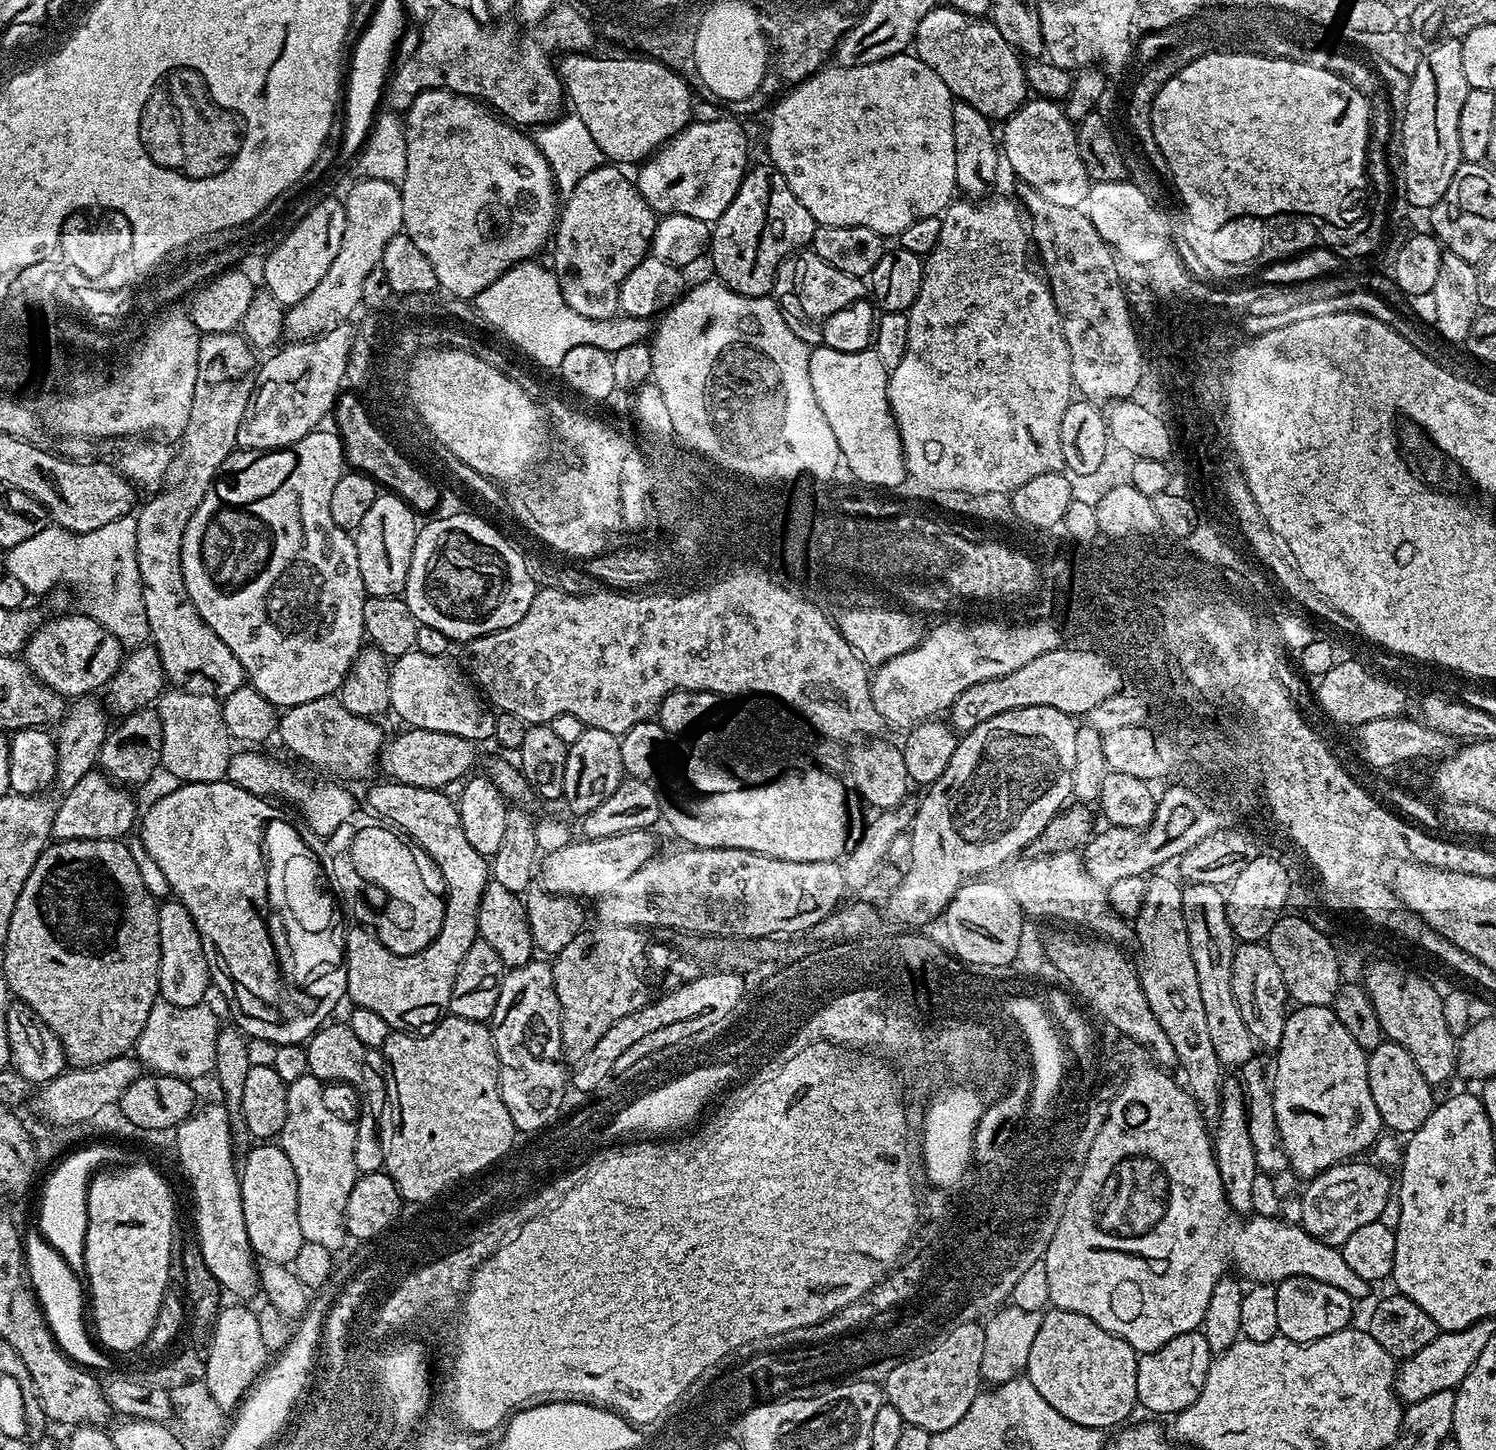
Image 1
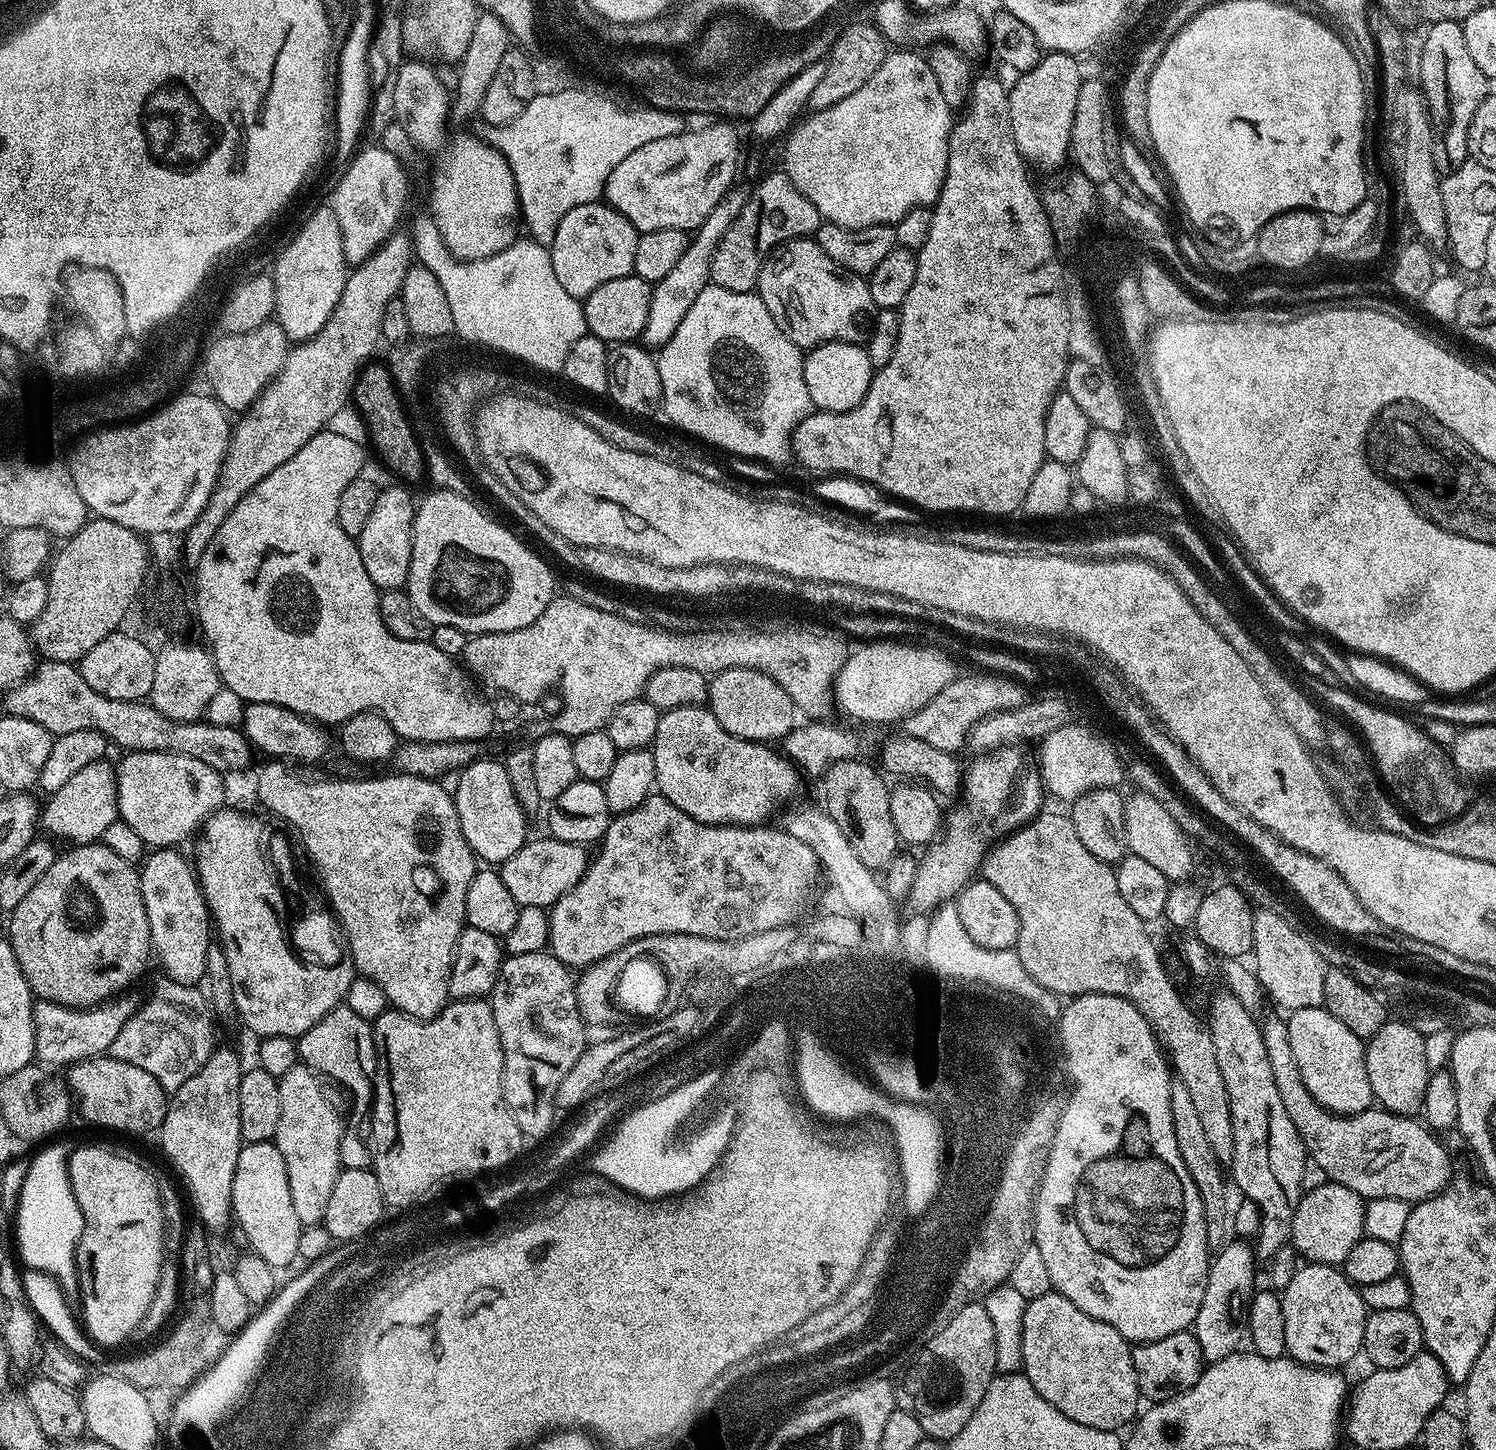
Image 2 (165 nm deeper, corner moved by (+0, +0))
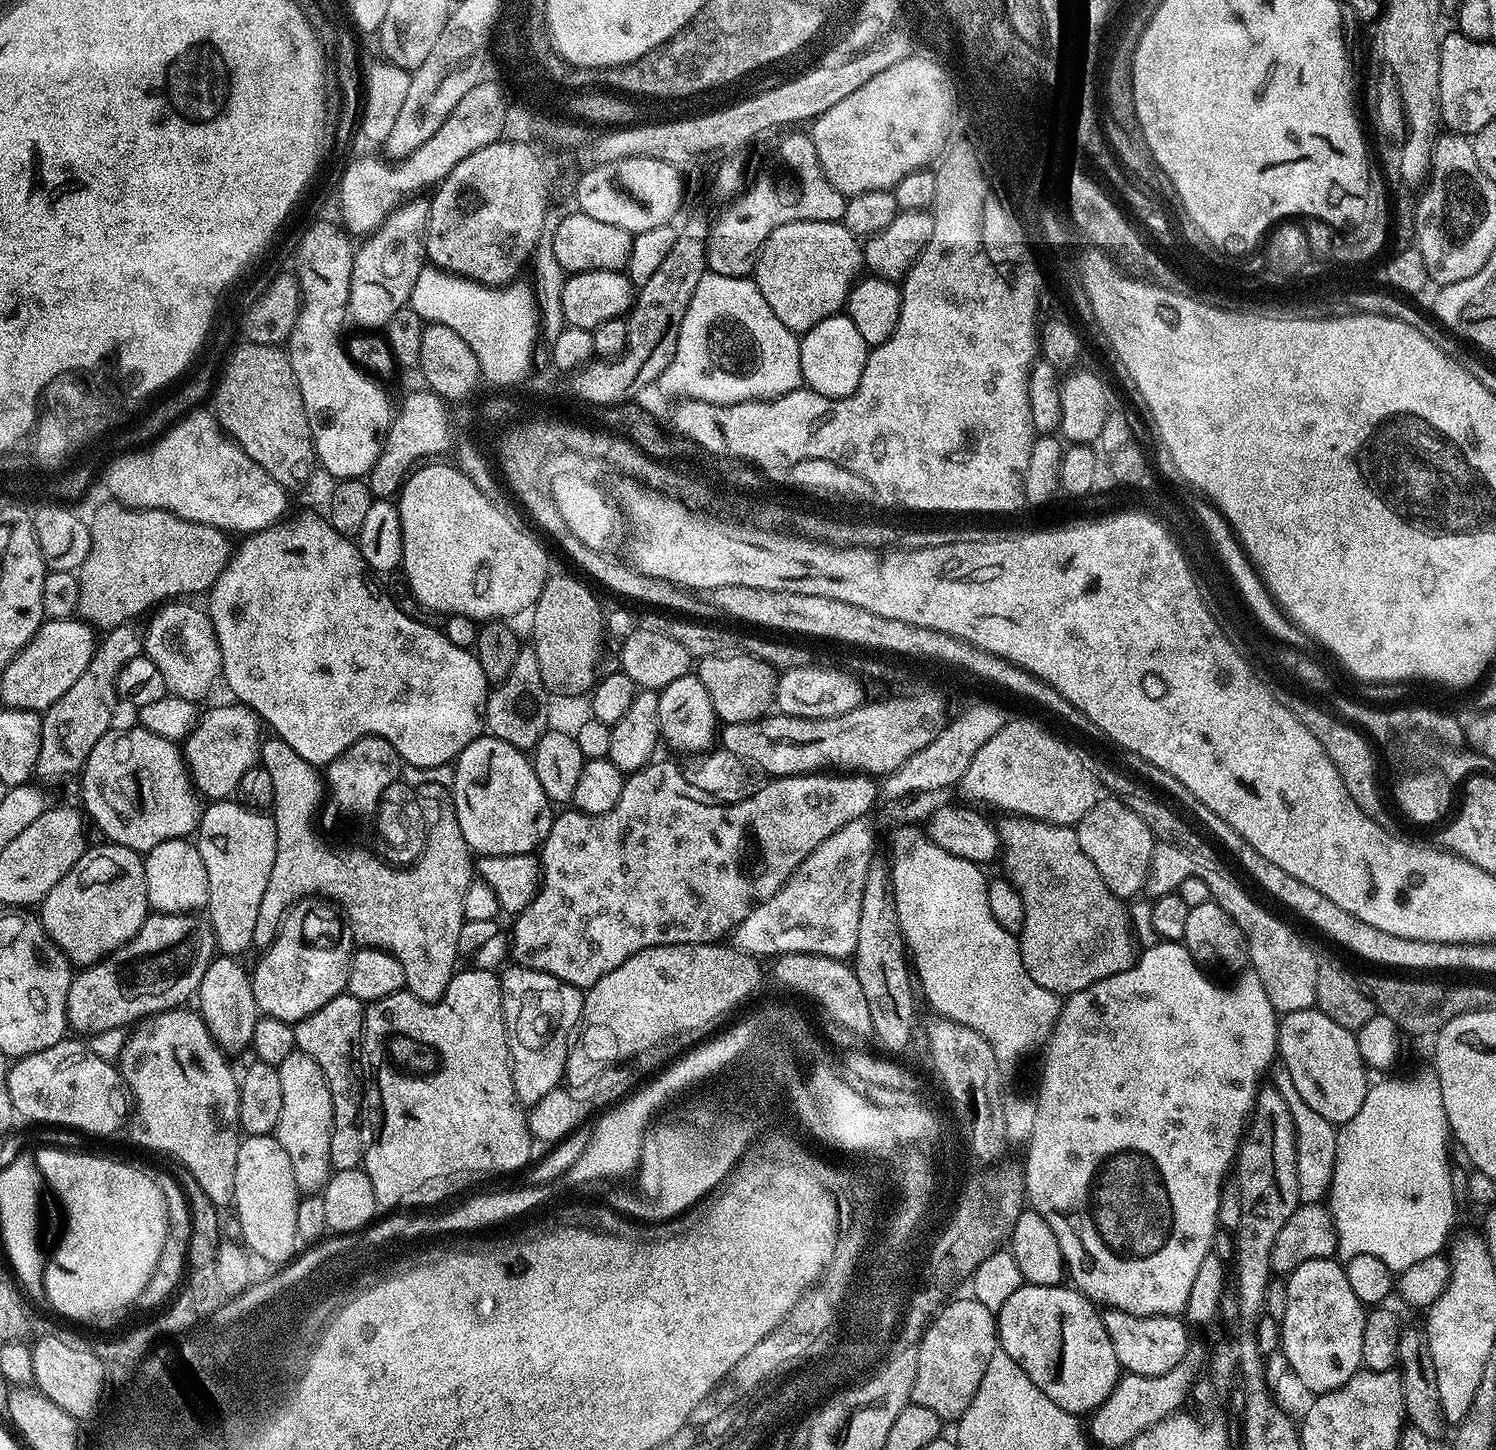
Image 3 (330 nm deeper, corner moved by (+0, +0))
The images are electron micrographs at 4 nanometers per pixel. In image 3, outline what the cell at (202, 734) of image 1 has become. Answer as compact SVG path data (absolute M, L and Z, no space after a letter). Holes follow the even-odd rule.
M168 602L155 613L157 616L144 632L143 655L158 666L158 674L162 674L165 689L171 695L200 702L212 683L221 679L220 647L207 611L199 612L188 603L192 602Z

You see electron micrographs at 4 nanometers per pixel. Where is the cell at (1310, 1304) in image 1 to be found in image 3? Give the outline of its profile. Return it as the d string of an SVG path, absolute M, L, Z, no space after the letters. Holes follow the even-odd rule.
M1339 1259L1307 1260L1293 1272L1287 1273L1288 1289L1284 1292L1284 1320L1279 1321L1280 1348L1290 1362L1294 1374L1313 1394L1340 1388L1362 1368L1362 1330L1366 1315L1365 1305L1354 1298L1350 1282L1346 1282L1344 1264Z

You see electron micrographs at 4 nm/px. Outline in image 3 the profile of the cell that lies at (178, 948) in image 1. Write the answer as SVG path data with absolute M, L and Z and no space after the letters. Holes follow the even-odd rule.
M191 839L163 840L144 856L148 906L156 914L196 914L207 906L205 863Z

